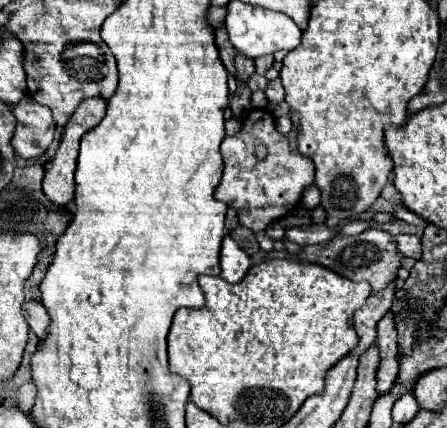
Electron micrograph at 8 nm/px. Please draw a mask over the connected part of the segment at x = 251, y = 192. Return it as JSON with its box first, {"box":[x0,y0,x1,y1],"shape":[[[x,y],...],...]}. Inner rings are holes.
{"box":[216,109,314,233],"shape":[[[252,109],[244,119],[242,129],[222,141],[220,153],[224,159],[224,175],[216,189],[216,199],[234,207],[240,225],[254,233],[264,231],[268,223],[292,211],[302,201],[304,189],[314,185],[314,163],[310,157],[302,157],[298,149],[290,147],[290,137],[276,129],[272,113],[266,109]],[[260,145],[268,149],[264,159],[256,157],[256,147]]]}

